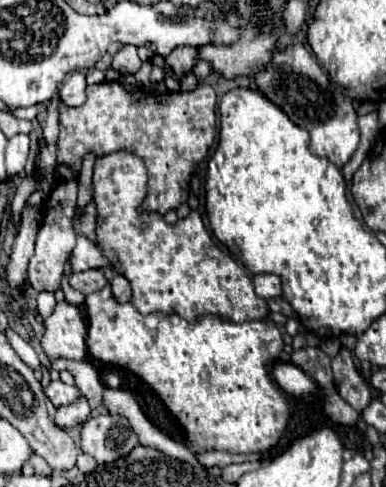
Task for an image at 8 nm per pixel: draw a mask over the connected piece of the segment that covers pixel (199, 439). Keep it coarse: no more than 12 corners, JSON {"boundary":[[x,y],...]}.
{"boundary":[[88,294],[90,354],[128,368],[192,454],[278,444],[274,322],[142,316]]}

